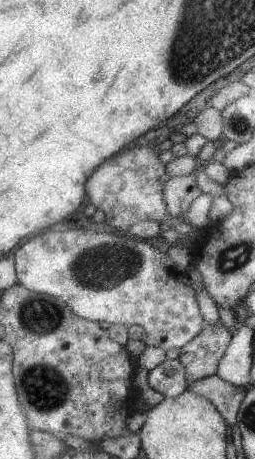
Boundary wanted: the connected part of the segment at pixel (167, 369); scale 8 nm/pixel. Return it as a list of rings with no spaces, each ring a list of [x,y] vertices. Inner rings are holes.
[[[180,359],[162,363],[149,373],[148,383],[153,389],[169,397],[182,396],[191,389],[187,368]]]

